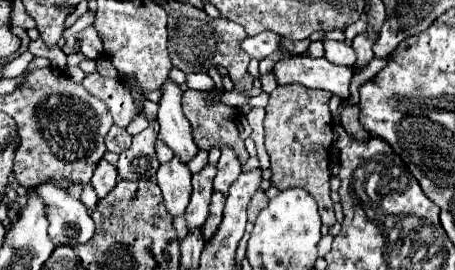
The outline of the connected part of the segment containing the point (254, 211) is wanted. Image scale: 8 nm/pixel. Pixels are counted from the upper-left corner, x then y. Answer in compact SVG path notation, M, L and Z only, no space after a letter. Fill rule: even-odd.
M256 191L254 197L250 199L250 207L248 207L248 223L254 223L258 213L268 205L268 197L264 195L264 191Z

